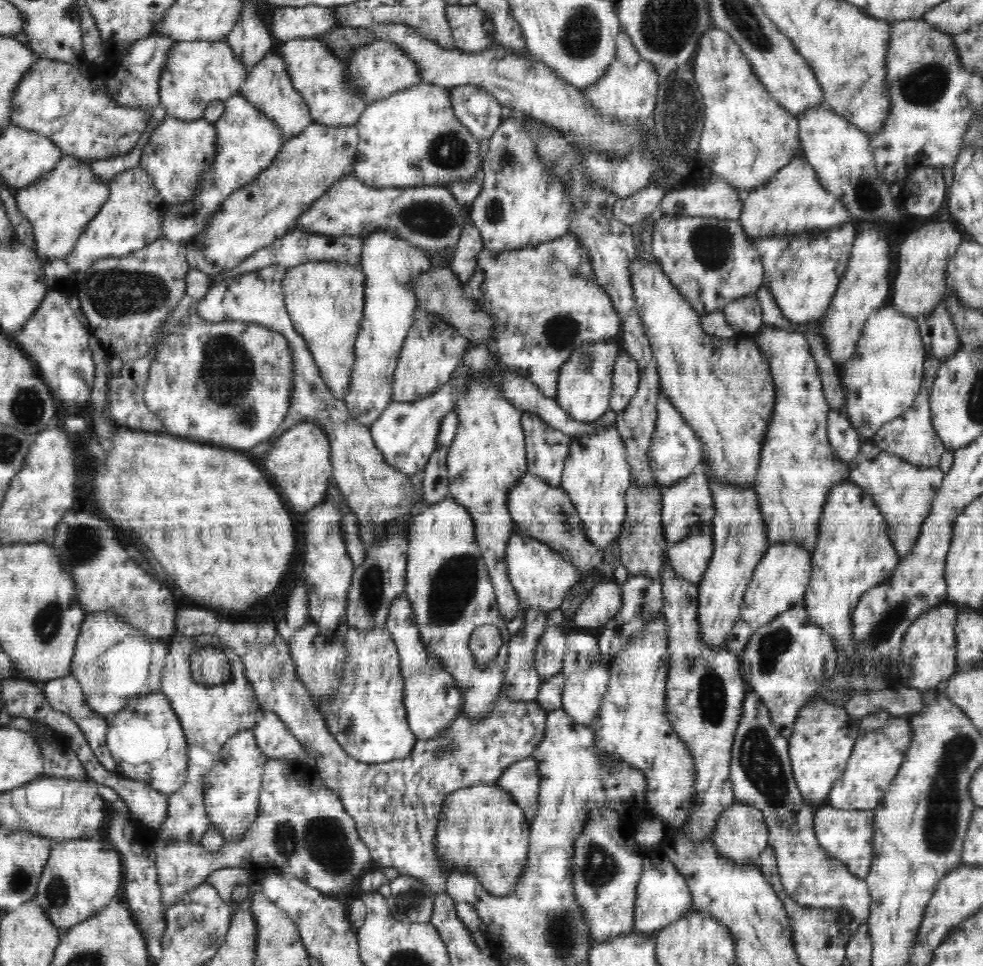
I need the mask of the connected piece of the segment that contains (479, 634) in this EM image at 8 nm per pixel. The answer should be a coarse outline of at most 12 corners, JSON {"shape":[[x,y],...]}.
{"shape":[[494,625],[476,628],[469,643],[476,666],[487,669],[503,644]]}

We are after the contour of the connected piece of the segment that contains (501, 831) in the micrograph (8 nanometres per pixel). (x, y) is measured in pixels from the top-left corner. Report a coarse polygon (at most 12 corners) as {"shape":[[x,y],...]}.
{"shape":[[495,783],[444,798],[435,845],[488,894],[516,888],[531,822]]}

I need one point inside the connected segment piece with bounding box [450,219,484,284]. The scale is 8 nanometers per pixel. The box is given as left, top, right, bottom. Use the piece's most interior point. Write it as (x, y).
(463, 263)

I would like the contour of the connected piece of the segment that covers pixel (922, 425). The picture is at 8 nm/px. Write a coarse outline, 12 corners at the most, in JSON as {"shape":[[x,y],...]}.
{"shape":[[926,355],[913,406],[873,436],[880,450],[938,467],[945,448],[932,425],[941,364]]}

